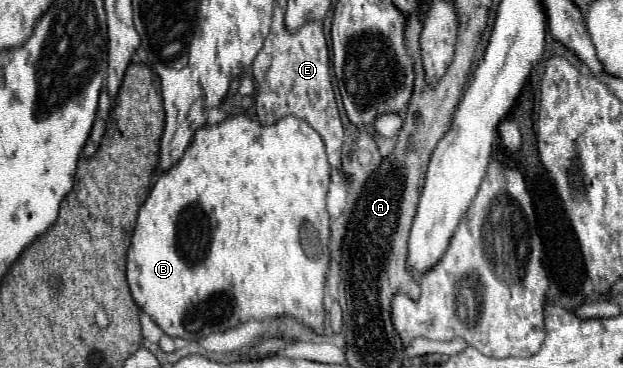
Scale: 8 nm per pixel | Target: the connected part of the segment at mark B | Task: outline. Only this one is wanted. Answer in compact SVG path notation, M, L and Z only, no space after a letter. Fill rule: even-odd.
M239 115L239 117L227 117L219 125L197 129L193 143L185 151L183 159L157 179L147 201L139 209L137 225L135 225L135 231L131 237L131 245L127 249L127 281L129 281L135 303L139 305L139 309L143 313L147 313L151 319L155 319L155 323L159 323L159 327L165 331L165 335L181 337L187 341L199 341L211 333L233 329L241 321L247 321L247 319L279 317L285 313L299 319L313 331L321 333L323 321L325 321L323 287L325 287L325 269L329 265L329 257L325 255L325 251L319 249L319 235L321 235L321 241L329 241L329 213L325 209L327 187L329 187L329 163L327 163L323 141L313 127L309 127L305 121L301 121L297 117L283 117L273 125L261 127L259 121L245 119L243 115ZM305 223L311 223L317 229L313 235L317 239L311 243L313 247L301 245L301 229Z

